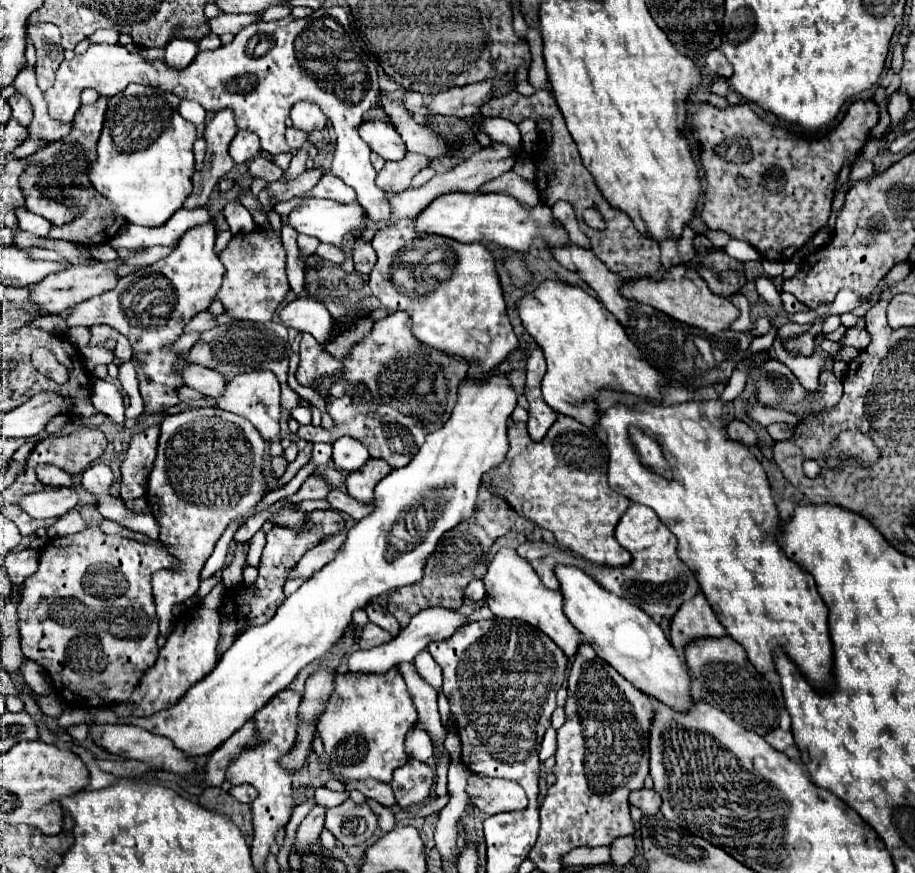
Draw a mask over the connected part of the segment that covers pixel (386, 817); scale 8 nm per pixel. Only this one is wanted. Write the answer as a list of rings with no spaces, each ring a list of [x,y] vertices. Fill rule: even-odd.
[[[368,799],[367,803],[378,817],[378,828],[382,834],[392,830],[394,827],[390,827],[390,824],[395,823],[394,814],[388,808],[381,806],[372,799]]]

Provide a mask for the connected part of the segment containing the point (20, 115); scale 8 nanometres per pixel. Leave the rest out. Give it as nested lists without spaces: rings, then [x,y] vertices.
[[[18,92],[12,98],[8,98],[8,102],[10,102],[12,110],[14,110],[14,118],[22,126],[30,126],[30,122],[32,122],[32,106],[30,106],[30,102]]]

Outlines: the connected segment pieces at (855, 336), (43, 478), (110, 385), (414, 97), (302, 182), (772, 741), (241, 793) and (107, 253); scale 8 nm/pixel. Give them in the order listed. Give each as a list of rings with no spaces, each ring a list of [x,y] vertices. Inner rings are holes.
[[[850,328],[846,330],[846,334],[838,340],[840,346],[854,346],[856,350],[864,350],[870,342],[870,334],[864,330],[856,330],[856,328]]]
[[[40,464],[36,468],[36,476],[46,486],[72,486],[72,476],[52,464]]]
[[[94,380],[92,382],[92,404],[96,406],[98,412],[110,416],[118,424],[118,430],[122,430],[126,408],[124,408],[124,396],[114,382]]]
[[[404,92],[402,102],[404,102],[404,106],[406,106],[412,114],[416,114],[416,116],[424,116],[424,118],[430,116],[430,112],[426,110],[424,98],[422,98],[418,92]]]
[[[306,170],[302,172],[298,178],[294,180],[276,180],[272,184],[266,184],[266,194],[268,194],[268,200],[276,200],[276,202],[284,202],[284,200],[290,200],[290,198],[296,198],[296,196],[302,196],[306,192],[310,192],[316,184],[318,184],[318,178],[320,178],[320,170]]]
[[[776,728],[776,730],[772,730],[772,732],[766,736],[766,742],[768,742],[772,748],[784,752],[788,746],[794,744],[794,738],[792,738],[792,732],[784,732],[784,730]]]
[[[250,784],[232,786],[232,788],[230,788],[230,794],[232,794],[238,802],[246,802],[246,804],[252,804],[252,800],[258,796],[256,788],[254,788],[254,786],[250,786]]]
[[[98,244],[98,246],[92,248],[92,256],[94,258],[110,258],[110,260],[114,260],[114,258],[118,258],[118,252],[108,244]]]

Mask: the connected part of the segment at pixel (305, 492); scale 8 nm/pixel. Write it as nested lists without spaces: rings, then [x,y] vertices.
[[[308,476],[308,480],[300,486],[300,490],[290,496],[292,502],[302,502],[302,500],[318,500],[318,498],[326,498],[330,492],[330,486],[326,484],[326,480],[322,480],[322,476]]]

